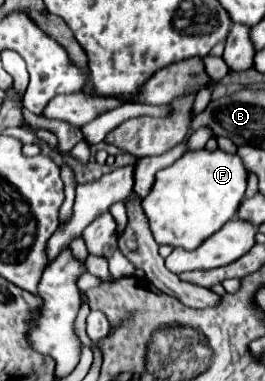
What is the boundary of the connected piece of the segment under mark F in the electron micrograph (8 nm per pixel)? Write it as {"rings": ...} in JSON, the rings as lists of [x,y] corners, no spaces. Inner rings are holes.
{"rings":[[[220,148],[214,152],[186,152],[172,166],[162,168],[156,174],[150,194],[140,202],[154,240],[160,246],[196,250],[208,236],[236,216],[246,192],[246,178],[248,172],[240,156],[226,154]]]}

